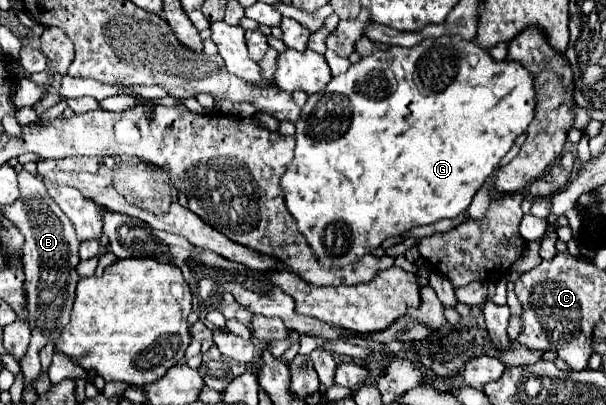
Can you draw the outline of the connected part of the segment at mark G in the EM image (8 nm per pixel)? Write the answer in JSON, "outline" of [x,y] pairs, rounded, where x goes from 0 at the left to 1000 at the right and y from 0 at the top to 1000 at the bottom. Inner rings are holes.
{"outline":[[[728,89],[728,104],[715,99],[698,99],[695,109],[682,119],[665,119],[665,114],[649,114],[639,123],[619,123],[612,138],[596,143],[596,153],[583,158],[573,183],[553,188],[533,227],[520,227],[520,237],[510,237],[497,286],[487,306],[487,385],[480,405],[474,410],[470,430],[464,435],[464,464],[470,479],[470,509],[487,538],[490,573],[507,593],[513,622],[520,627],[523,642],[536,632],[536,607],[533,607],[533,573],[543,553],[553,558],[556,588],[553,607],[543,622],[546,637],[559,647],[559,657],[586,652],[596,642],[596,632],[616,622],[632,602],[632,593],[645,583],[662,583],[672,578],[685,558],[705,558],[731,538],[754,538],[761,523],[771,519],[777,504],[784,474],[800,454],[800,444],[814,430],[814,420],[823,415],[827,390],[843,370],[850,341],[863,331],[873,311],[873,301],[883,286],[883,222],[880,222],[880,188],[870,178],[860,158],[853,153],[817,153],[797,119],[790,119],[781,104],[767,104],[757,89]],[[645,178],[649,193],[655,198],[652,222],[639,212],[639,202],[625,202],[632,183]]]}

